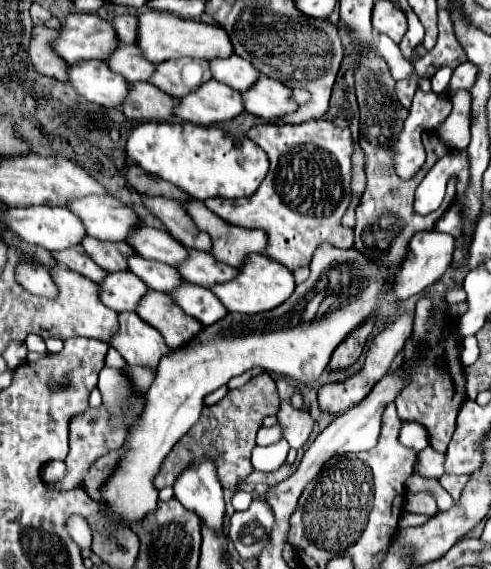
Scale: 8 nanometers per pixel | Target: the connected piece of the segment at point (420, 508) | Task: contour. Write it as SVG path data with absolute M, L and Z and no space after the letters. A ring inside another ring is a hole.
M408 494L404 502L404 510L412 514L424 514L424 516L434 516L438 512L438 506L430 494Z

